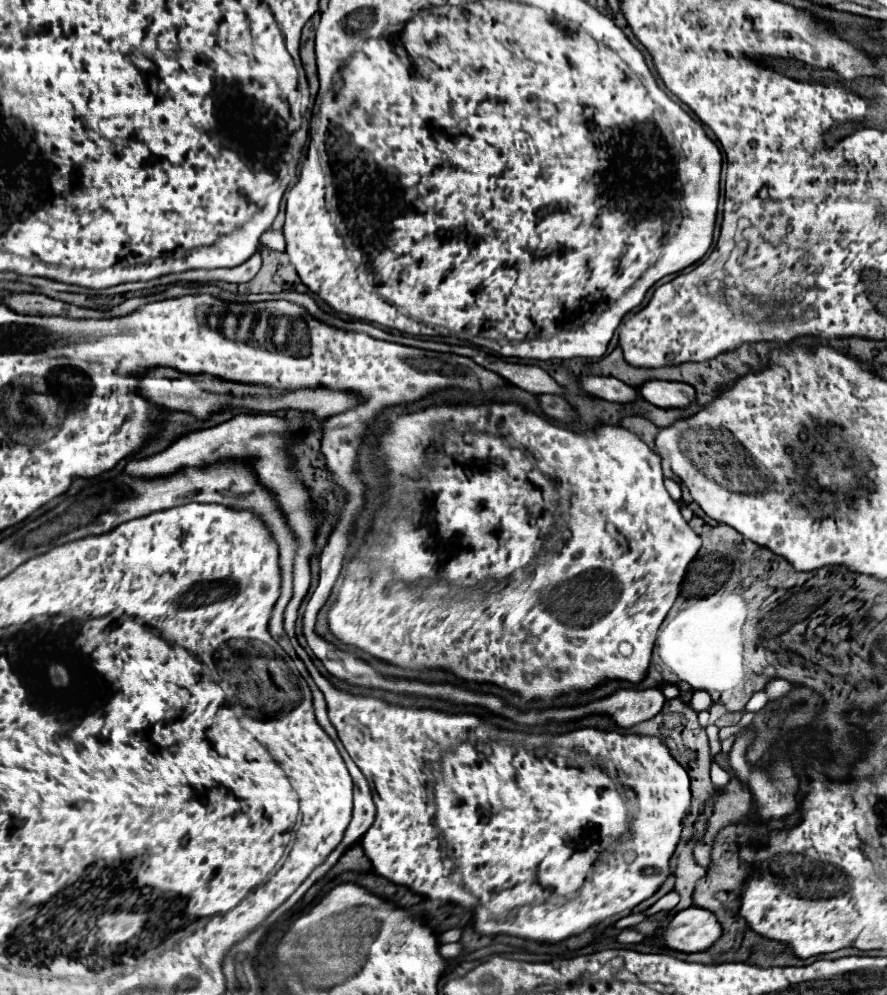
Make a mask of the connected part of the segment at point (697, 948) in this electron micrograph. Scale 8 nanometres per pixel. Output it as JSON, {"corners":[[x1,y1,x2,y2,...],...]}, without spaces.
{"corners":[[690,906,678,912,664,932,664,942,680,952,704,952,722,936,720,922,710,910]]}

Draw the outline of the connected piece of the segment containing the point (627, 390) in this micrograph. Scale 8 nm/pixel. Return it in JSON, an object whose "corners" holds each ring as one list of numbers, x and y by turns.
{"corners":[[588,376,582,380,582,388,596,398,608,400,608,402,618,402,618,404,626,404,626,402,636,402,638,400,638,392,636,388,616,380,616,378,600,378,600,376]]}

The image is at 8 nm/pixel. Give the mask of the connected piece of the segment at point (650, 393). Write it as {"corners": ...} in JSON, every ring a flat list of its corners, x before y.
{"corners":[[650,380,640,386,640,396,658,408,686,408,696,402,696,392,684,382]]}

